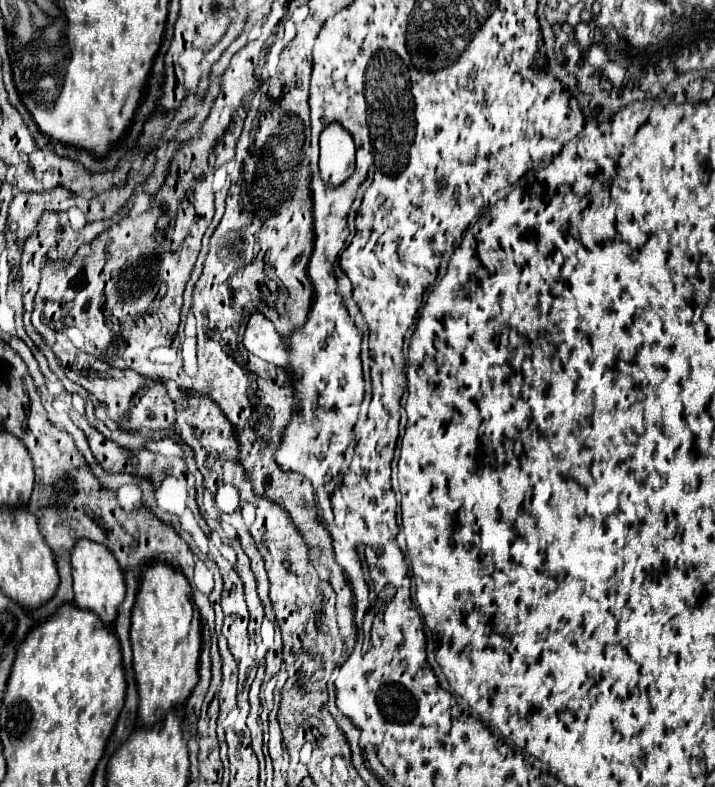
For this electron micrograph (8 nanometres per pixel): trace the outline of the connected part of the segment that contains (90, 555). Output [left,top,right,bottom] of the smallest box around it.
[72,540,126,626]

